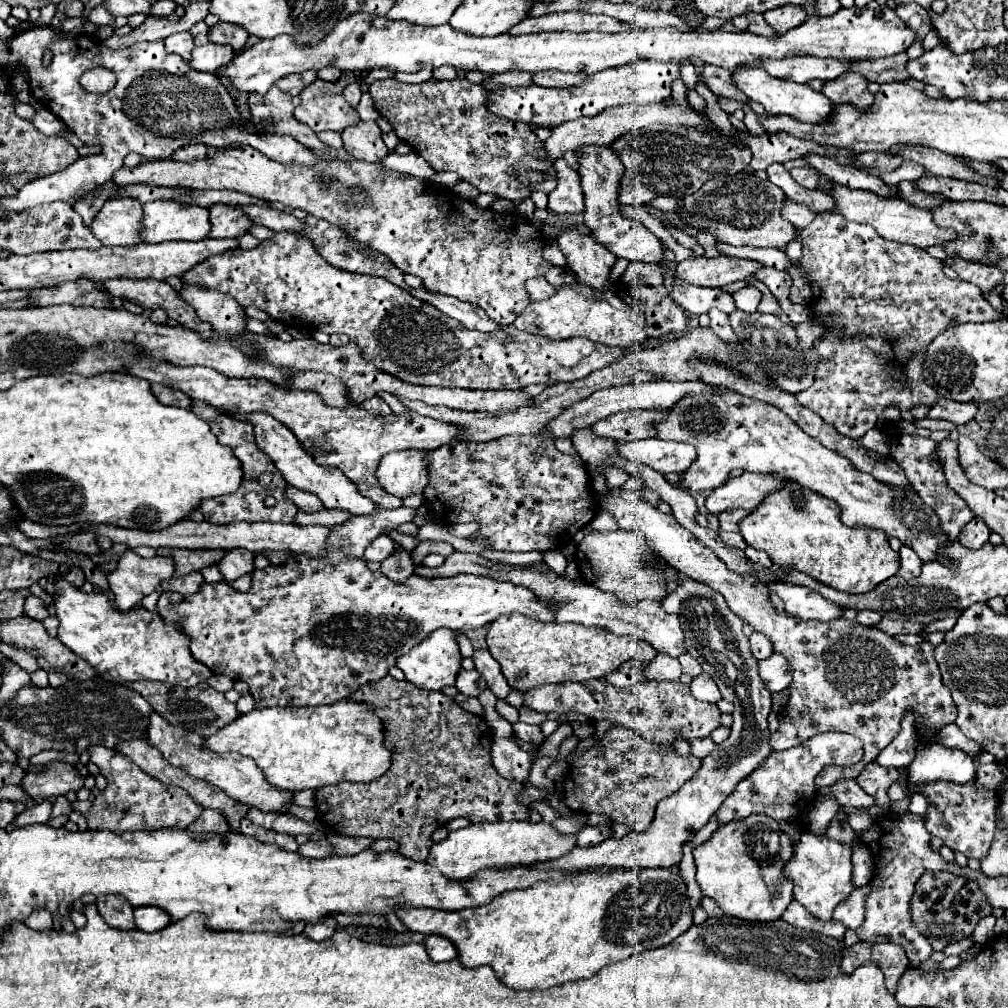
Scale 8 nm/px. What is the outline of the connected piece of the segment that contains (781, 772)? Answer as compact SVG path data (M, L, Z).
M829 732L821 736L813 736L805 744L783 750L773 751L757 770L741 780L733 794L721 804L715 818L719 824L727 824L733 820L745 820L749 814L765 814L779 822L781 830L789 836L791 844L797 844L801 834L805 832L801 822L799 806L807 806L815 798L815 776L827 765L849 766L857 764L863 756L863 744L855 736Z

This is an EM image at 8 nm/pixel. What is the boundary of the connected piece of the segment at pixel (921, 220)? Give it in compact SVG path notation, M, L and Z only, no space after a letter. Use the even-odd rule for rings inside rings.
M835 184L835 188L829 194L837 196L837 204L841 204L841 208L837 208L837 214L841 214L853 222L873 226L877 230L877 234L885 240L899 242L899 244L911 244L917 248L929 248L935 244L943 246L957 238L957 234L951 228L941 228L933 222L929 208L917 208L905 200L881 200L879 196L873 196L873 192L851 190L841 184Z

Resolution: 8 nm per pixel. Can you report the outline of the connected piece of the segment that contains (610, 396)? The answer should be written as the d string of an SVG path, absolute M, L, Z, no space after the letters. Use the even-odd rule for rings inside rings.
M653 380L653 382L639 382L639 384L625 384L625 386L611 386L611 388L603 388L599 392L593 392L593 396L585 398L585 400L579 400L577 404L565 408L565 412L549 422L549 426L545 426L541 430L541 434L549 432L553 438L561 438L561 436L567 436L571 438L573 430L577 428L585 428L585 426L591 426L595 424L597 420L601 418L607 418L615 412L621 412L621 410L635 410L635 408L661 408L661 410L667 410L667 408L673 408L673 404L677 404L677 400L685 398L685 396L695 396L695 394L709 394L713 392L711 386L703 384L703 382L667 382L667 380Z

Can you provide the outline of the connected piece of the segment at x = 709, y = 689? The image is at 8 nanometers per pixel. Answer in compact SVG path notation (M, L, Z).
M699 674L693 678L691 692L697 700L705 700L705 702L719 702L721 700L721 692L719 692L717 684L713 684L713 678L705 676L705 674Z

